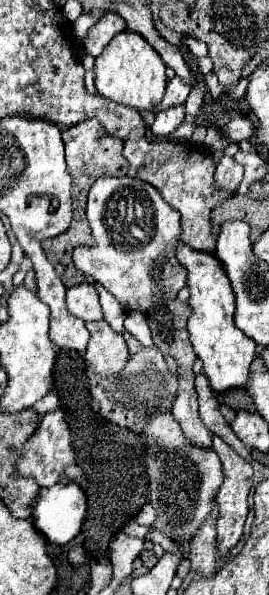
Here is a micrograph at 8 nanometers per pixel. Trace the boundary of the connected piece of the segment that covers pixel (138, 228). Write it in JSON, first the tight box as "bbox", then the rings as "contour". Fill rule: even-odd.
{"bbox":[73,175,187,313],"contour":[[[129,175],[99,177],[89,191],[87,219],[93,245],[75,247],[73,265],[85,275],[93,275],[93,279],[121,303],[125,313],[129,313],[129,309],[147,313],[147,307],[153,305],[153,297],[157,297],[157,289],[161,291],[163,303],[167,303],[187,285],[187,273],[173,253],[181,231],[179,213],[163,201],[153,185]],[[153,267],[159,267],[159,281],[155,283],[151,277]]]}

